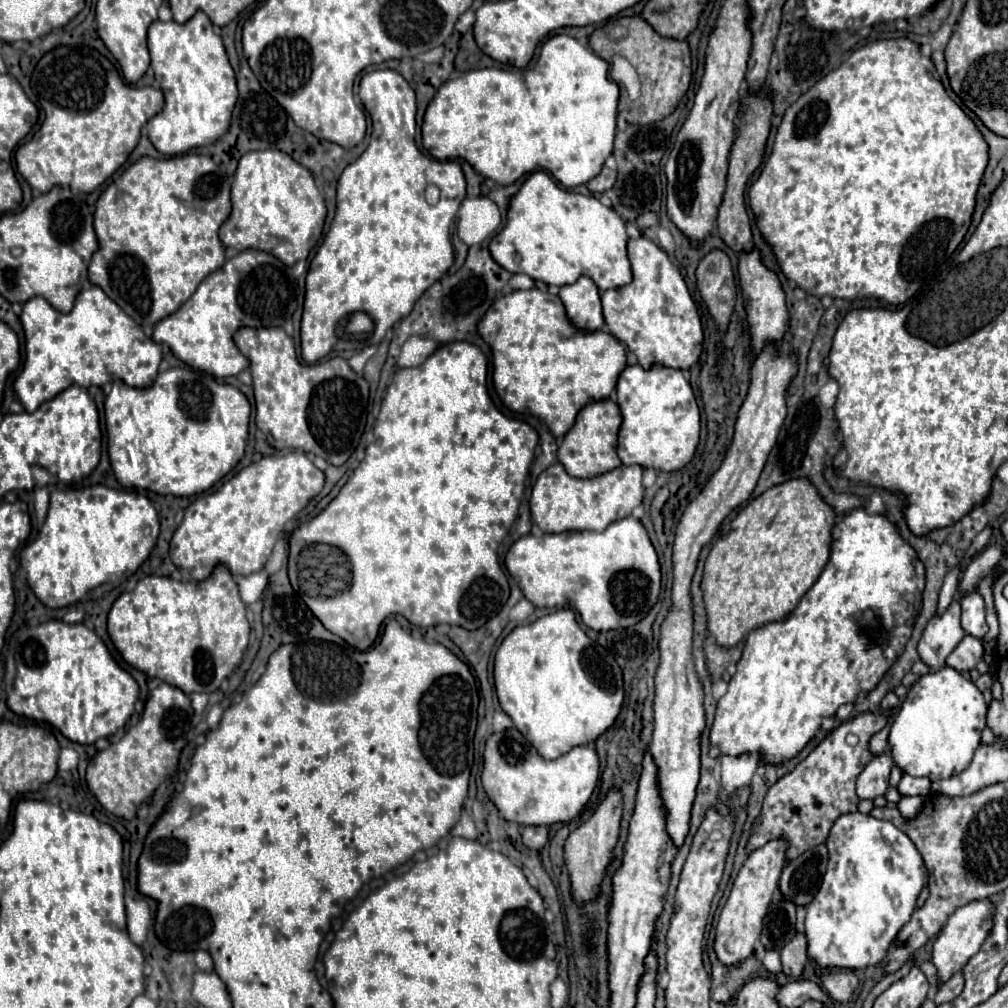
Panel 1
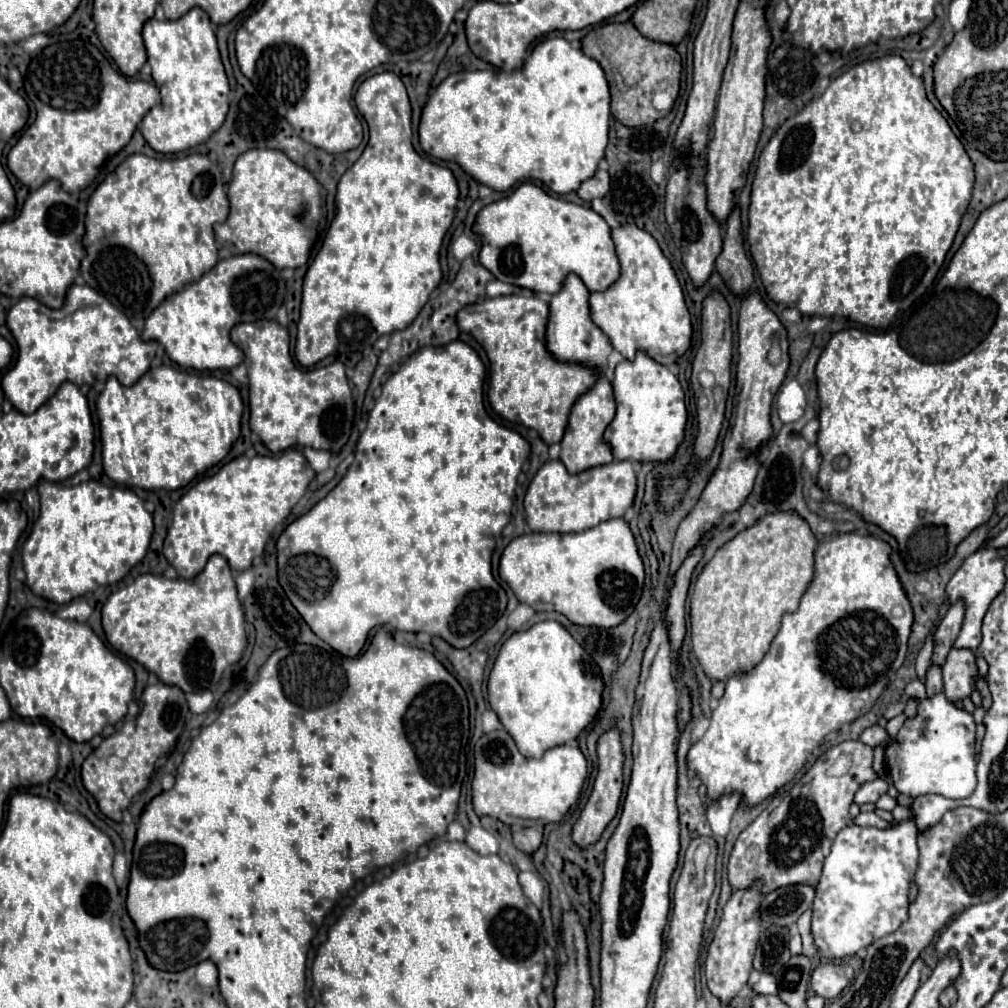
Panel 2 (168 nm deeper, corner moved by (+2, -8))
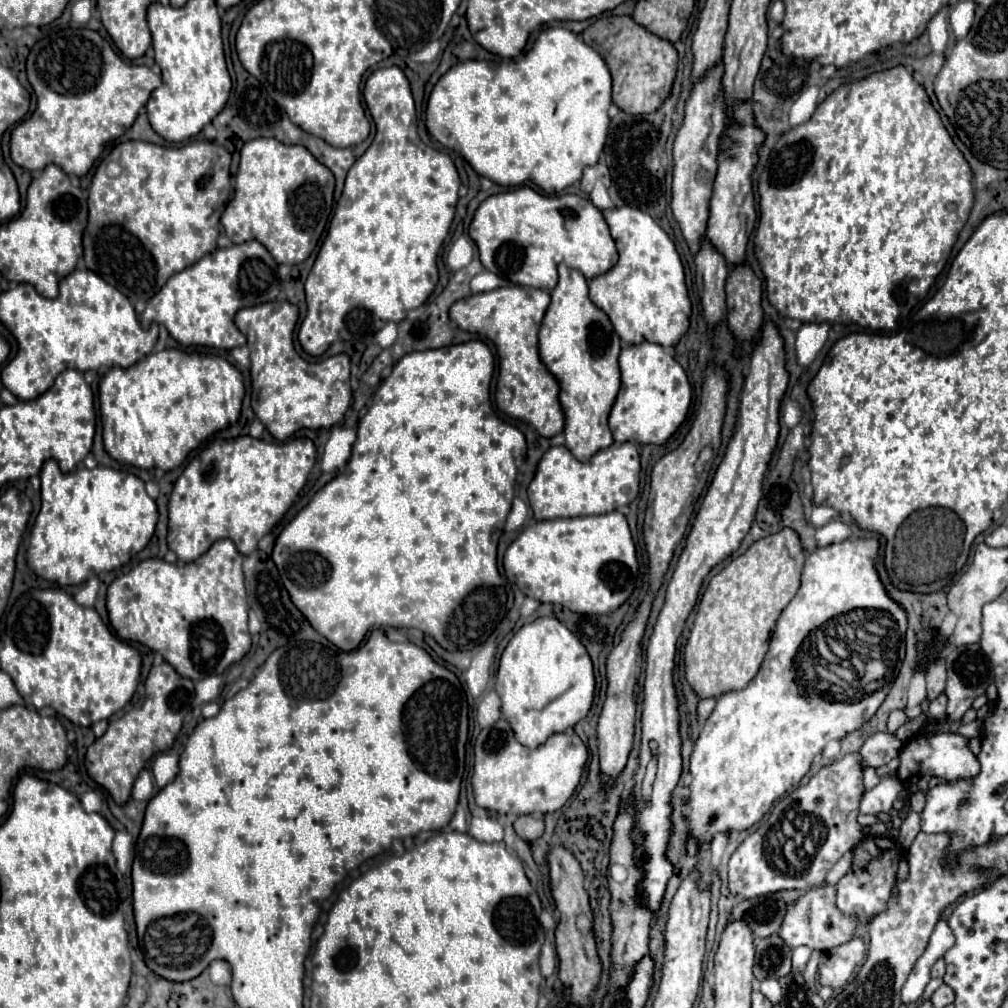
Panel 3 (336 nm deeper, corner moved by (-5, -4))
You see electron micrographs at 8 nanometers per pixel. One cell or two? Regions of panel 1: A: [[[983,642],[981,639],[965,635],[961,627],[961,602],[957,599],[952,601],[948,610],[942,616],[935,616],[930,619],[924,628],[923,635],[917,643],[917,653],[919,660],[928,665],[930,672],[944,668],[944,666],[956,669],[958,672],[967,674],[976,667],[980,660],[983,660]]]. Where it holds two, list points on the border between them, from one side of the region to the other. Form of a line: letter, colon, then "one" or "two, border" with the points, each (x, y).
A: two, border (965, 635), (947, 655), (944, 662), (945, 665)

